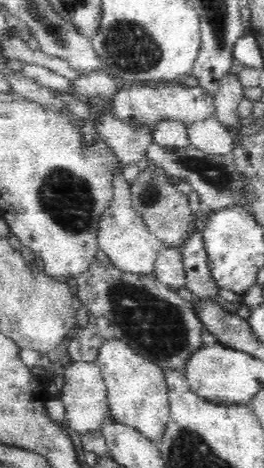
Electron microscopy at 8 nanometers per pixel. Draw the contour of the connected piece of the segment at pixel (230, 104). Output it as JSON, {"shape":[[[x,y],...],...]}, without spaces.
{"shape":[[[227,70],[218,80],[218,90],[215,91],[215,117],[227,126],[239,127],[241,120],[235,117],[235,111],[233,111],[235,104],[244,97],[238,74],[233,74],[233,72]]]}

